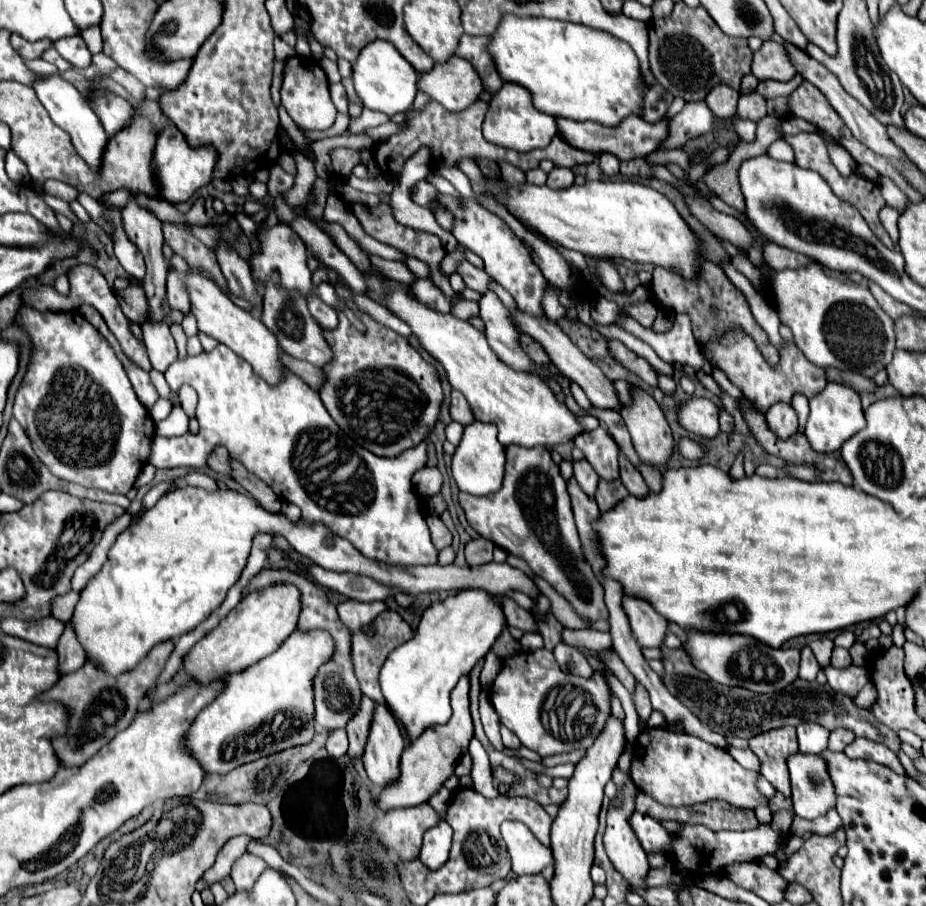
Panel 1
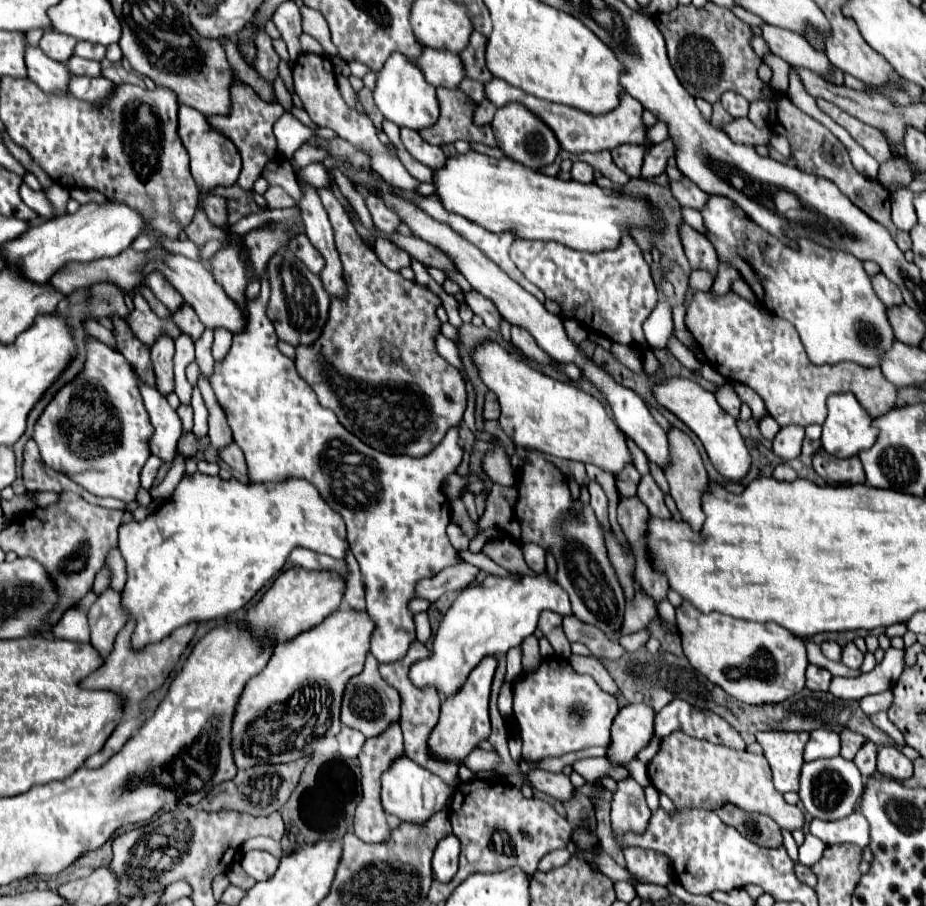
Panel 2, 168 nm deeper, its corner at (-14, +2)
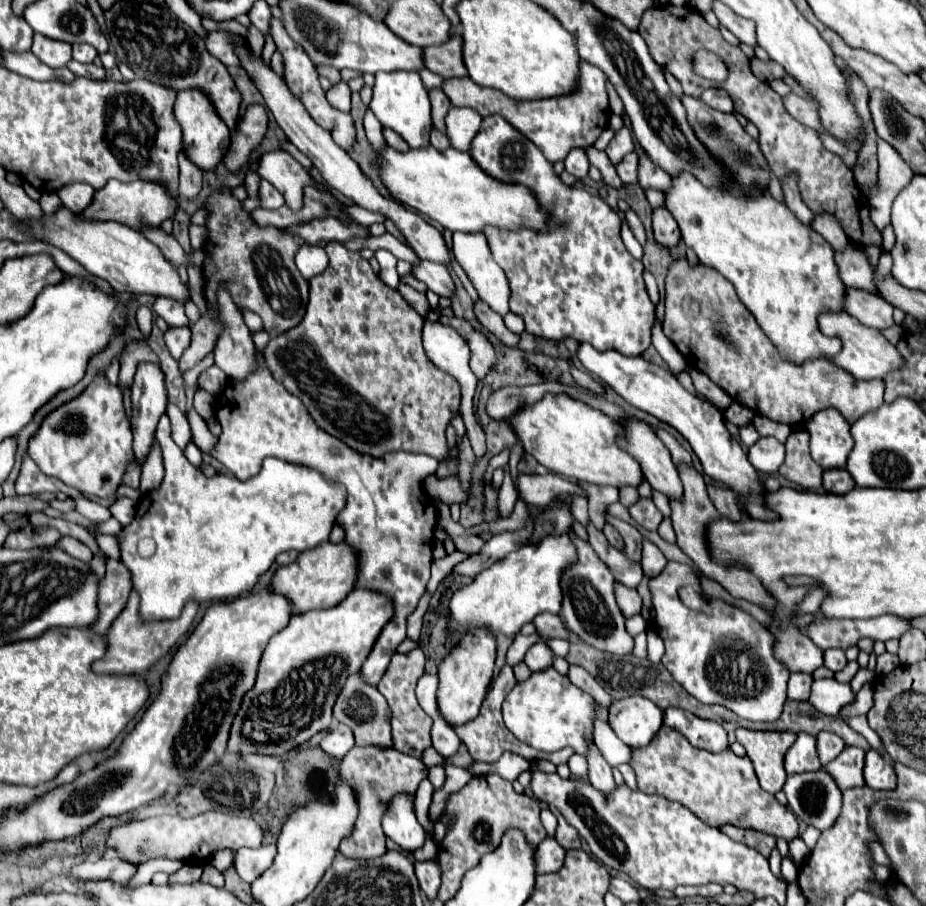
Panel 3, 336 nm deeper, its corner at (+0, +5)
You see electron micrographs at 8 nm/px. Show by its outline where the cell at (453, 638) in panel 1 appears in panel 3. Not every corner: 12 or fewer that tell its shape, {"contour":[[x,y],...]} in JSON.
{"contour":[[572,528],[526,544],[450,600],[452,624],[516,636],[558,614]]}

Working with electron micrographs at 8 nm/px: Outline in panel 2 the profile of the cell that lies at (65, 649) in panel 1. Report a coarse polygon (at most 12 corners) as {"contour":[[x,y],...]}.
{"contour":[[106,589],[88,611],[90,643],[102,659],[128,617]]}

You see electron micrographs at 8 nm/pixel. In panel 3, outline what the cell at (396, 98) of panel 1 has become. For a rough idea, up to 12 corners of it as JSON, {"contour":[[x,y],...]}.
{"contour":[[416,72],[376,74],[372,112],[410,148],[428,146],[430,100]]}

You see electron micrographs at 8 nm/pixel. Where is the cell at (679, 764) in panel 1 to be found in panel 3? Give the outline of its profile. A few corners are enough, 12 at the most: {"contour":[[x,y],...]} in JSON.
{"contour":[[664,726],[632,750],[640,792],[712,828],[786,842],[798,820],[750,758],[694,748]]}

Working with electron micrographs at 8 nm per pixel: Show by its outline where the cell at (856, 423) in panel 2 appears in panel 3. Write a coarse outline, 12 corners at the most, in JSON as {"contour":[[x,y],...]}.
{"contour":[[838,410],[806,422],[810,456],[822,470],[844,468],[854,446]]}

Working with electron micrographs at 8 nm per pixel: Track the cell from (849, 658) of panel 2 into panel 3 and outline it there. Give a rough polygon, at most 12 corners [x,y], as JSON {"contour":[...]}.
{"contour":[[844,650],[824,652],[824,666],[840,672],[846,666]]}

